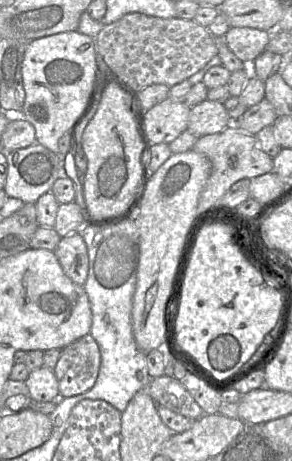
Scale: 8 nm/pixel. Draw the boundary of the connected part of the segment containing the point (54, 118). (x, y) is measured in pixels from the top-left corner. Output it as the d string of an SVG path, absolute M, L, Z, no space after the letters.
M76 31L31 40L21 66L25 100L22 118L35 129L36 141L58 153L58 140L86 105L100 75L96 65L96 41Z

